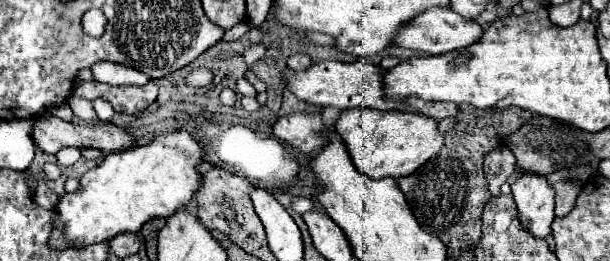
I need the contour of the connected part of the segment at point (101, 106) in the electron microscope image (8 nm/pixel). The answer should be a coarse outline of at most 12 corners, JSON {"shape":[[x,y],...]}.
{"shape":[[95,100],[93,110],[101,122],[109,122],[113,108],[105,100]]}

